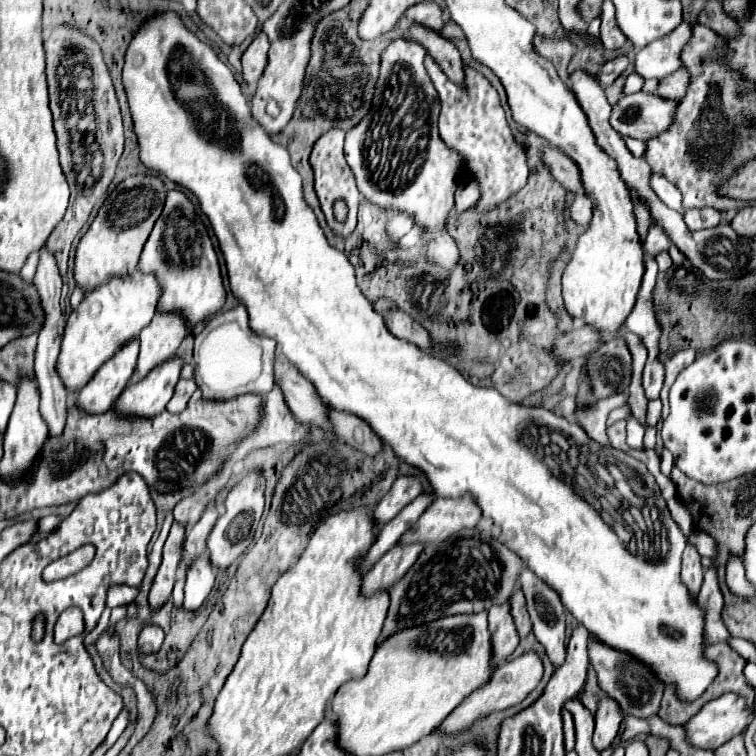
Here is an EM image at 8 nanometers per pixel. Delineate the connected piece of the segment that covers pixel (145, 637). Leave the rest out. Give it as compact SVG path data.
M147 624L143 630L141 630L141 636L139 636L139 650L143 654L151 654L151 652L157 652L163 644L163 638L165 638L165 632L161 630L161 626L157 624Z

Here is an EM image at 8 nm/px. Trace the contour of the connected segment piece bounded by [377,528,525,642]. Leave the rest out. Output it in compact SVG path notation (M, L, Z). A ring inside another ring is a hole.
M477 528L461 530L439 546L427 546L411 570L391 586L391 606L377 642L391 634L453 614L473 614L507 602L525 562L505 544Z

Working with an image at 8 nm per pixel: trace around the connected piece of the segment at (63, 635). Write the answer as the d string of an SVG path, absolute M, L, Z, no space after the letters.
M69 608L67 612L63 612L59 618L57 618L57 624L55 624L55 642L61 644L65 640L69 640L71 636L77 636L83 632L83 612L79 608Z

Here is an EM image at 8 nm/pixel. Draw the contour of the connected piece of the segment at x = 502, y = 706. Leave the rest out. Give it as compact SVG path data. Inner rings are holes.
M533 650L521 654L519 658L515 658L511 662L499 664L493 672L493 678L483 688L475 690L467 700L463 700L463 704L459 708L455 708L455 712L449 714L447 722L443 722L443 726L439 726L439 730L445 730L447 734L455 734L455 732L469 728L477 718L481 718L493 710L507 710L507 708L523 702L537 688L541 676L543 676L543 660Z

